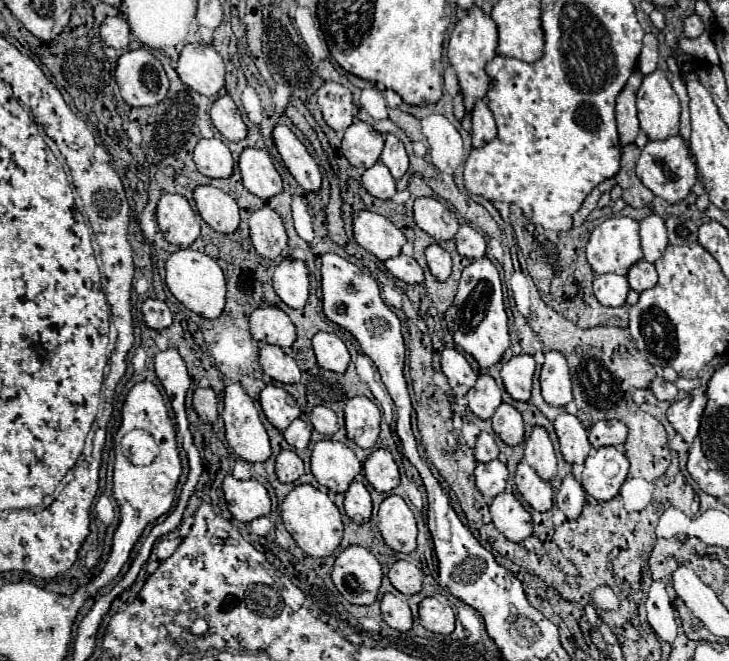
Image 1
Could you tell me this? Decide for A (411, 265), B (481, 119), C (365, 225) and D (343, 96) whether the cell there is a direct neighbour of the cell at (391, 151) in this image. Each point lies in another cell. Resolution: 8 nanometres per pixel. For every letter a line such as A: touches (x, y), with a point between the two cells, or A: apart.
A: apart
B: apart
C: apart
D: apart

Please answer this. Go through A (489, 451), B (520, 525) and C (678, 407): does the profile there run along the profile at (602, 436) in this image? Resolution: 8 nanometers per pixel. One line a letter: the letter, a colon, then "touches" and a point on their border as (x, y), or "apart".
A: apart
B: apart
C: apart

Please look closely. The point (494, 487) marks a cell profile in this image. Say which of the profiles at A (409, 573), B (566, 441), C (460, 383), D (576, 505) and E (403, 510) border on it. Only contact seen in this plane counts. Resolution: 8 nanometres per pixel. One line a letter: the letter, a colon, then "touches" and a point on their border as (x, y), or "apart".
A: apart
B: apart
C: apart
D: apart
E: apart

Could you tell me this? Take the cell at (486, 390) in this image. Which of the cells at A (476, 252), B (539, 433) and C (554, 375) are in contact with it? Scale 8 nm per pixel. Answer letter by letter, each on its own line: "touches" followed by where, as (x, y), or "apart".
A: apart
B: apart
C: apart

